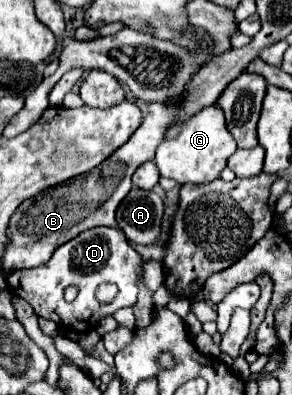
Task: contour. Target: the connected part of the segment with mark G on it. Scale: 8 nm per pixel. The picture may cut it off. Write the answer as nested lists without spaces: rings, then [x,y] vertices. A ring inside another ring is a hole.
[[[207,106],[183,124],[169,128],[167,138],[161,142],[155,154],[155,166],[161,176],[173,178],[177,184],[207,184],[219,178],[227,166],[227,158],[237,150],[233,136],[225,126],[225,116],[219,108]]]

